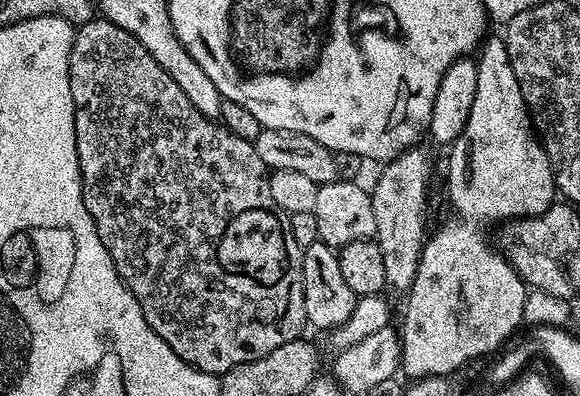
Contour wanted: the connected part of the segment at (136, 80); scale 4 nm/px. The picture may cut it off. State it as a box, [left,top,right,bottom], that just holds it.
[69,16,307,376]

